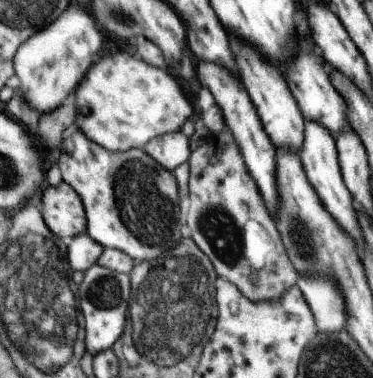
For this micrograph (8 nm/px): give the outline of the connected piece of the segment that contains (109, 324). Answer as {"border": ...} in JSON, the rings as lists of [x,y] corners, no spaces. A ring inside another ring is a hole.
{"border":[[[96,263],[84,271],[83,279],[78,283],[78,306],[85,316],[86,338],[85,349],[93,356],[103,350],[111,349],[113,342],[121,335],[127,309],[129,280],[125,274],[109,271]]]}

